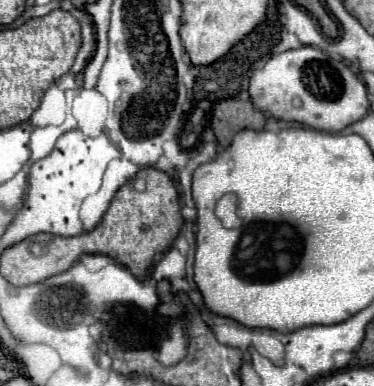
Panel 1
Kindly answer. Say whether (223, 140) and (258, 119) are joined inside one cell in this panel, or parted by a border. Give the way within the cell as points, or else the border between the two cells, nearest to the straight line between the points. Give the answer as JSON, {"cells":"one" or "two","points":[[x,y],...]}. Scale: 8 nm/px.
{"cells":"one","points":[[226,131]]}

